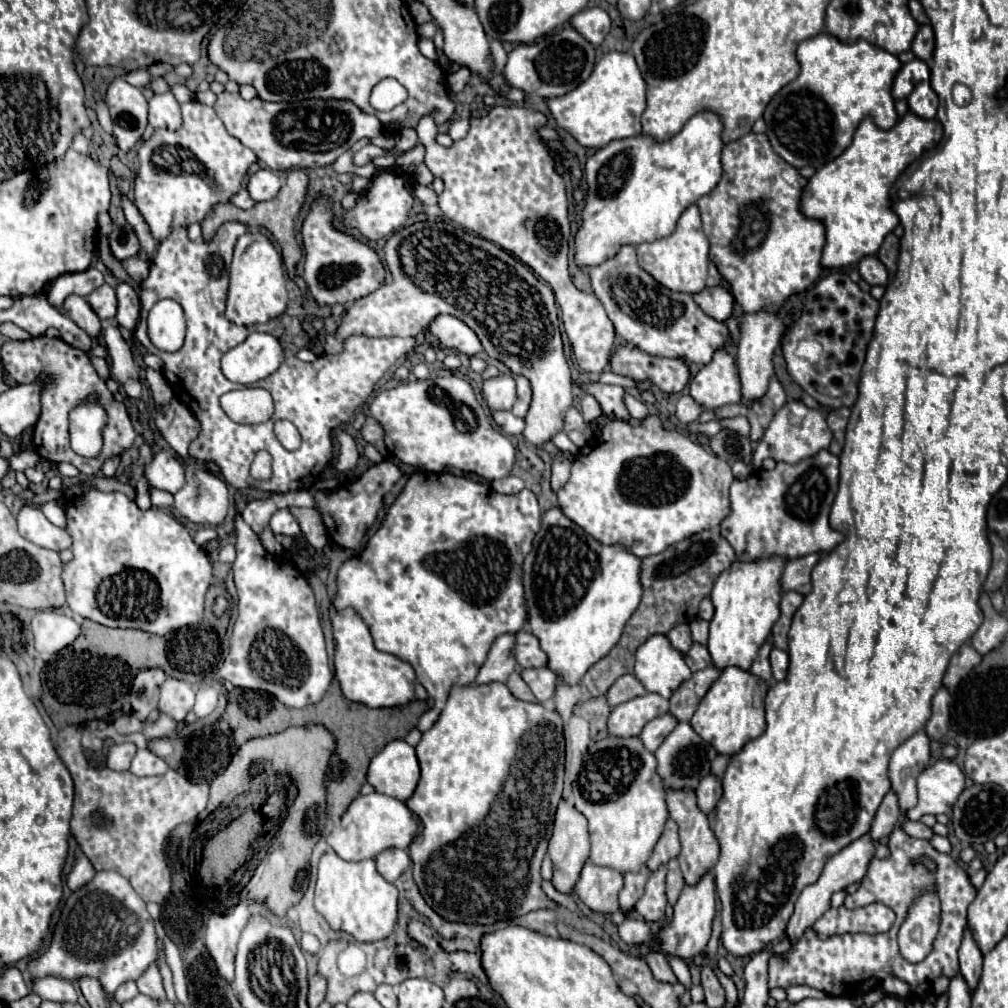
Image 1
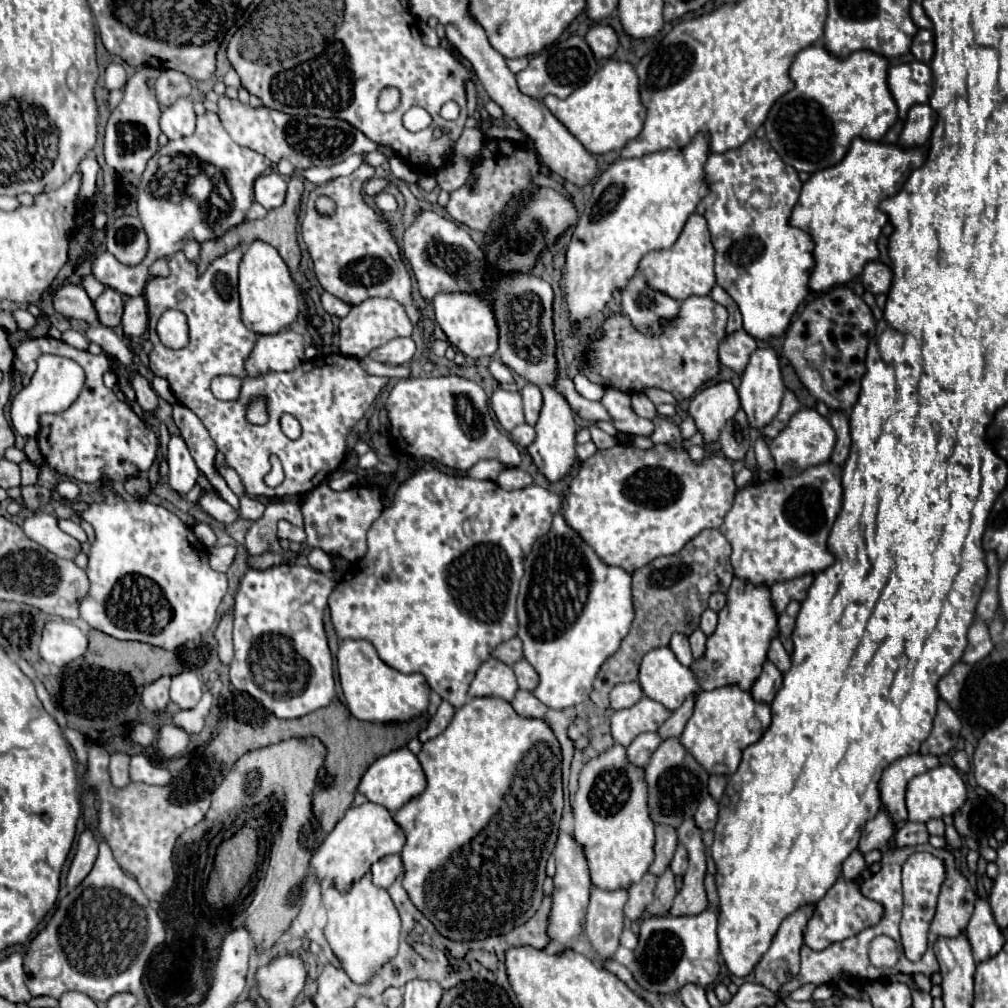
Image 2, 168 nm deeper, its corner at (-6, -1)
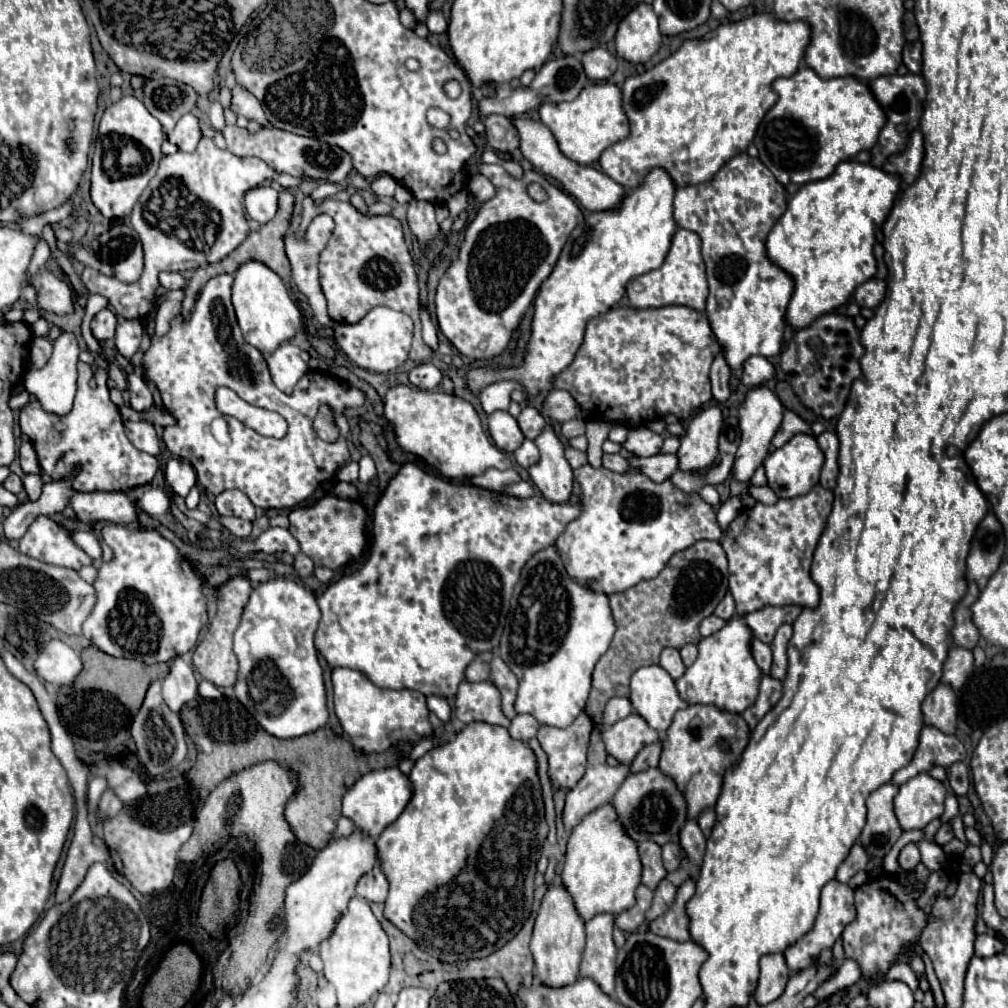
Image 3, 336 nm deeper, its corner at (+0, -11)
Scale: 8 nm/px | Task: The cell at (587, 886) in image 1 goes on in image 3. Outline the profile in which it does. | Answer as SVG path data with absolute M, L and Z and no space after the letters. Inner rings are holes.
M597 915L585 923L587 945L581 961L581 977L593 979L603 993L615 997L615 957L613 915Z

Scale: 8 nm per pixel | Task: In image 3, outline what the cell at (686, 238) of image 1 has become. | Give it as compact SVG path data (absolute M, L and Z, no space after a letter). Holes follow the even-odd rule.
M677 229L673 235L671 249L665 257L665 263L645 275L639 275L627 283L629 303L637 309L647 307L665 307L665 305L685 305L695 311L705 311L707 297L707 279L705 279L705 263L701 257L701 239L697 233L687 229Z

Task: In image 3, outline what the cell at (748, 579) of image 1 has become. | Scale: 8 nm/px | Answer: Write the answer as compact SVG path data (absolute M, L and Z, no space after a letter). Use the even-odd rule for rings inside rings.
M735 615L733 619L727 621L727 625L717 631L715 635L703 637L701 643L697 645L699 655L691 667L683 673L681 679L675 681L675 687L681 695L683 701L689 705L701 703L701 705L715 705L721 711L729 713L743 713L753 701L757 699L759 693L759 683L761 683L761 669L753 661L751 655L751 629L745 625L743 617Z

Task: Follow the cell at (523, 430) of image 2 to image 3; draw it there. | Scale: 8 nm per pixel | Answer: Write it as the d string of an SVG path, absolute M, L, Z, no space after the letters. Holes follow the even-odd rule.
M525 439L523 445L521 445L513 455L515 455L515 461L517 461L521 467L525 467L525 469L529 469L531 465L535 465L535 463L539 461L539 449L537 449L537 445L535 445L533 441L529 441L529 439Z

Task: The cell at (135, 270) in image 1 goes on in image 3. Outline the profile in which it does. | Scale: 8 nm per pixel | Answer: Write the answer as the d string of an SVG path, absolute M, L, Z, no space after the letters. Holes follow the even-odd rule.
M161 273L161 275L159 275L159 281L161 281L161 285L163 285L167 291L185 289L185 287L187 287L187 279L185 279L181 273Z

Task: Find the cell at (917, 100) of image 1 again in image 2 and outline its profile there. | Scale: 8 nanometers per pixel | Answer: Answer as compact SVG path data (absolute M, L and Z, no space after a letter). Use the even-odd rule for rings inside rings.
M917 103L915 107L911 107L911 111L907 113L907 123L905 129L899 137L899 145L901 147L921 147L929 143L933 125L935 125L935 109L929 103Z

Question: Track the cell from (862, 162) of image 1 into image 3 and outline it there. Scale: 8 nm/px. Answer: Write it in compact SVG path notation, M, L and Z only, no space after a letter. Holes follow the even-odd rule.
M843 161L831 177L805 183L791 197L787 211L767 237L765 251L769 261L793 279L795 291L785 319L795 331L809 327L821 313L831 313L845 305L853 289L875 275L875 231L889 215L899 187L897 175L871 165Z

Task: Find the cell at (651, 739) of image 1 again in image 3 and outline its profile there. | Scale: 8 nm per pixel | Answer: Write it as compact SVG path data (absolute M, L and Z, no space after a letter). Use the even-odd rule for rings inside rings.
M599 731L591 733L591 743L589 743L589 765L585 771L585 777L567 793L565 797L565 807L563 807L563 825L567 835L573 831L573 825L577 825L577 821L581 821L581 817L585 817L585 813L591 813L593 809L597 809L597 805L605 805L609 803L609 799L615 795L615 791L619 789L619 785L623 783L623 779L629 775L629 765L617 765L617 767L609 767L605 763L605 755L603 755L603 741Z

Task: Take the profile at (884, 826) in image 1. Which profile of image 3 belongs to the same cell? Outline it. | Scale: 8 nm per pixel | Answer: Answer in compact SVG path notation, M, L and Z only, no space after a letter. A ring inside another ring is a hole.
M855 843L855 845L851 847L847 859L839 865L839 869L837 869L837 877L835 877L835 879L841 881L841 883L847 883L847 881L857 873L857 871L865 869L867 863L869 863L867 851L865 851L859 843Z

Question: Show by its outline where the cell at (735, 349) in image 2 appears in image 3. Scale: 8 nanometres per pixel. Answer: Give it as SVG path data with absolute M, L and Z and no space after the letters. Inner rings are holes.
M749 357L743 365L743 377L741 383L747 387L757 387L767 383L775 375L775 367L765 357Z

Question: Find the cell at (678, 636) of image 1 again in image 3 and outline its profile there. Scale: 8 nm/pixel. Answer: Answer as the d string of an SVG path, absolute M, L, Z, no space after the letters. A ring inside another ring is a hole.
M667 647L663 653L661 653L661 663L659 663L673 679L679 679L683 673L685 673L685 665L681 661L681 655L677 649L673 647Z

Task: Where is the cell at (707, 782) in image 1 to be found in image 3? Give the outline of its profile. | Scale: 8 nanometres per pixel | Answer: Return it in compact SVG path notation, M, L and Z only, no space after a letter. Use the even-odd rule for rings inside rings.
M687 821L685 827L681 829L681 837L679 843L685 851L685 857L681 859L681 867L679 871L667 873L667 879L679 887L683 881L687 879L697 879L699 877L699 867L703 863L703 853L705 853L705 837L697 825L697 821Z

